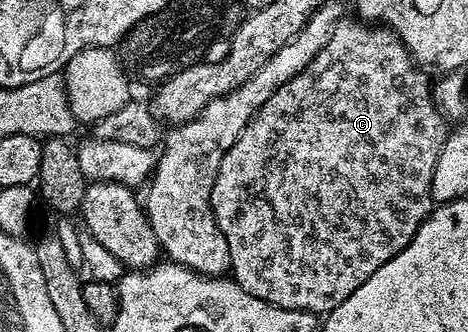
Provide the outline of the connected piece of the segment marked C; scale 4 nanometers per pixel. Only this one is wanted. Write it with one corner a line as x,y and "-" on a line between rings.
341,20
318,56
314,56
314,60
310,60
302,72
298,72
272,93
266,104
256,109
256,115
248,121
238,140
234,140
232,147
222,156
212,189
212,211
230,248
230,274
234,281
246,292
250,292
250,296
258,296
258,300
266,300
287,310
305,310
317,316
327,315
328,311
338,308
338,304
362,288
362,284
366,284
366,280
370,280
370,276
374,276
382,264
398,256
398,252
405,250
410,240
414,240
418,228
434,209
431,195
434,164
438,164
444,139
450,133
448,128
444,128
444,115
433,101
434,94
430,82
428,86
427,76
423,74
425,71
414,64
403,40
383,24
355,21

